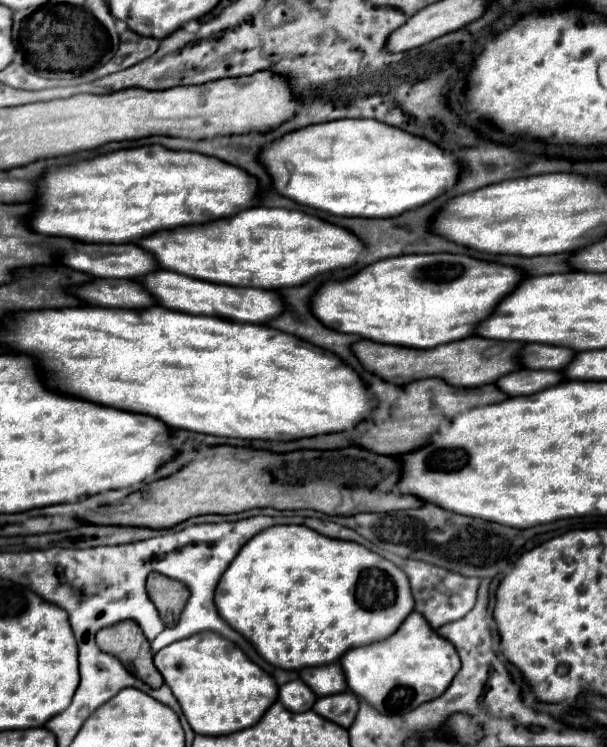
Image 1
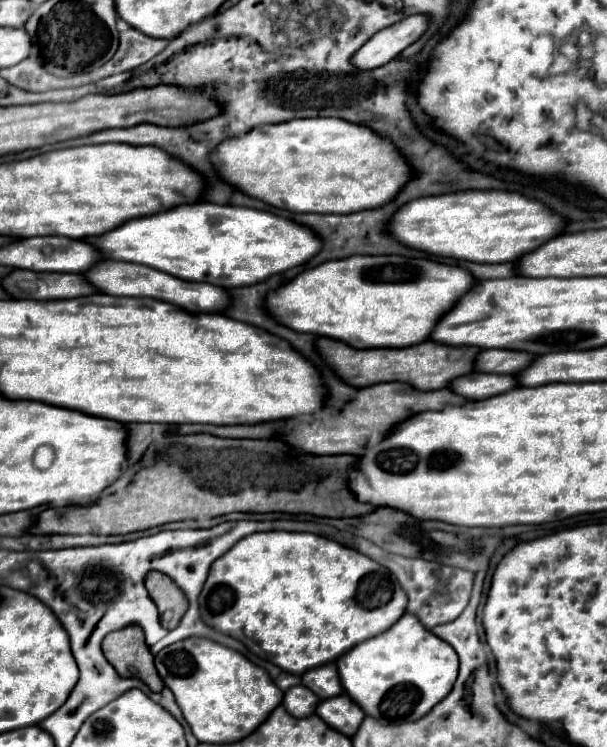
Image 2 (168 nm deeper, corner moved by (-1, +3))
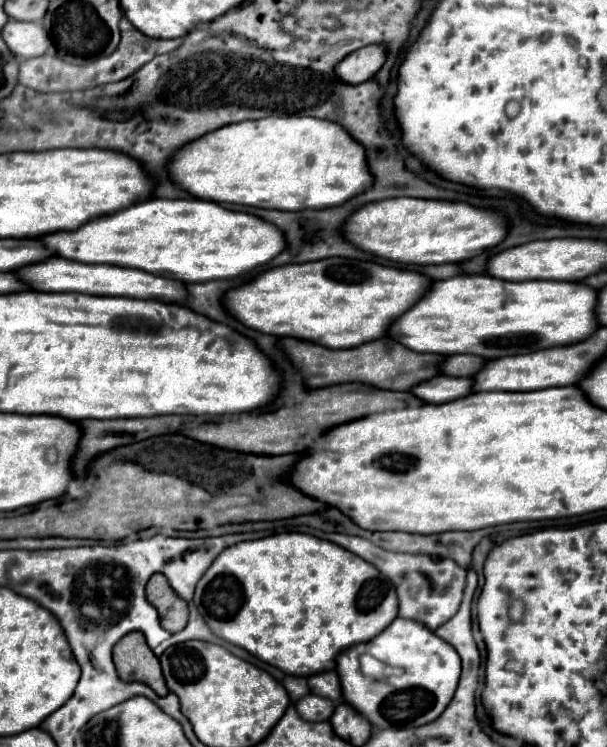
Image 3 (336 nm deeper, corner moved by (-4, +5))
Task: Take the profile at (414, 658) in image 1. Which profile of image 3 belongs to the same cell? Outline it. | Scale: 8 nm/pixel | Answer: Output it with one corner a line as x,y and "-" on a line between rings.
402,617
368,643
340,653
336,663
344,701
352,703
378,729
420,727
434,721
454,697
460,679
456,649
436,637
424,623

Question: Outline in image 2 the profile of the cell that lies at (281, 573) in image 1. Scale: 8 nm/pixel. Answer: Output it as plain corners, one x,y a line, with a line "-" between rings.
267,531
241,539
219,557
199,597
201,619
223,635
241,641
257,657
287,673
303,675
317,665
335,661
361,641
387,631
407,609
407,597
391,571
363,553
313,533

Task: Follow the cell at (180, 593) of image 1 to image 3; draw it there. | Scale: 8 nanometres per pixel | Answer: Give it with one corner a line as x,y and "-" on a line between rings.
162,573
150,577
146,585
148,601
158,609
160,623
166,631
178,633
188,623
188,603
170,587
168,579

